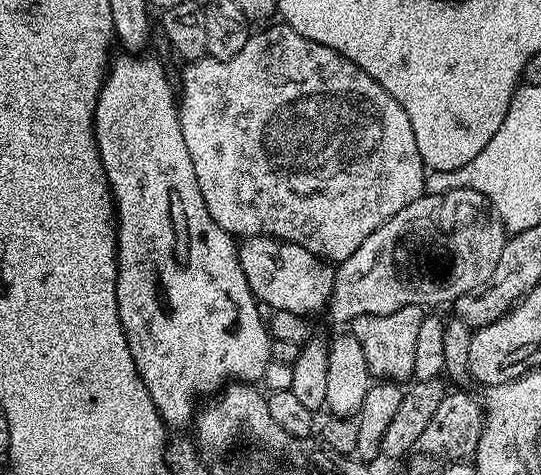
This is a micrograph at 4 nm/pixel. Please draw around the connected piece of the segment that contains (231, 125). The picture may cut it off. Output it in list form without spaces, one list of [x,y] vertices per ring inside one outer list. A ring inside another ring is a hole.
[[[272,23],[261,29],[264,29],[261,33],[253,32],[249,36],[246,47],[242,47],[234,59],[219,61],[206,56],[183,66],[180,85],[178,81],[180,130],[182,139],[186,139],[186,151],[190,151],[190,163],[194,163],[198,191],[202,191],[202,199],[206,199],[206,211],[210,211],[210,219],[231,233],[233,238],[278,237],[281,241],[306,247],[306,251],[329,263],[339,263],[354,255],[354,251],[358,251],[358,247],[362,247],[362,243],[366,243],[366,239],[370,239],[370,235],[374,235],[382,223],[394,219],[402,207],[410,207],[410,203],[425,196],[426,166],[422,155],[418,155],[414,127],[410,127],[410,119],[406,119],[406,111],[402,111],[398,99],[390,96],[377,81],[366,75],[366,71],[359,69],[338,51],[298,35],[298,31],[283,23]]]

